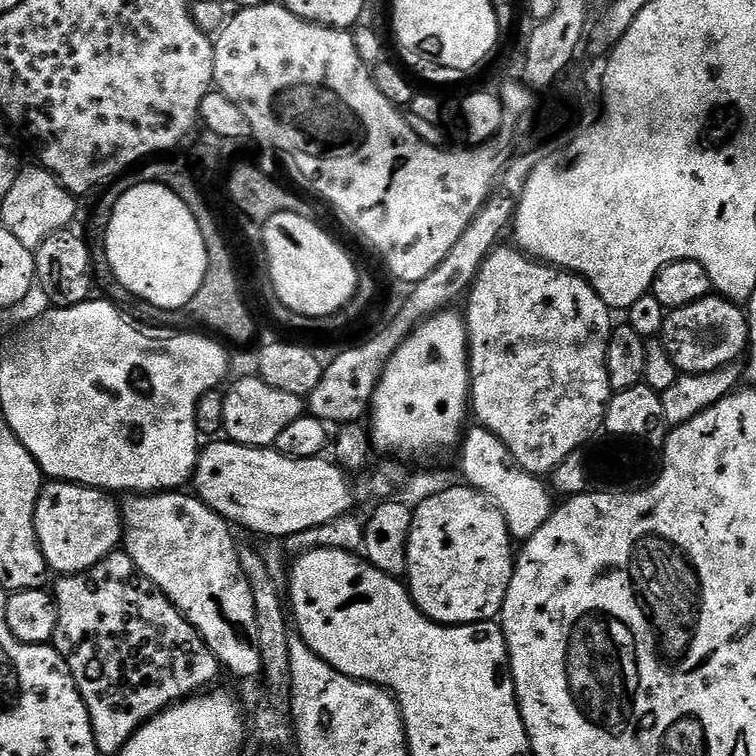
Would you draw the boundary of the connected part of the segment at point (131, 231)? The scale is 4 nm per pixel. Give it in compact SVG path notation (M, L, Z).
M133 183L122 198L118 198L102 240L118 283L126 286L126 290L133 292L139 300L145 300L147 304L166 312L187 309L208 274L208 242L200 229L201 221L196 220L195 214L188 208L191 208L189 201L175 196L163 183Z

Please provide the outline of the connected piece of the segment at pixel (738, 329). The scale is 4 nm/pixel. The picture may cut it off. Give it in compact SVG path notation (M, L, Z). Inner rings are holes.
M709 294L703 300L693 304L671 309L662 333L662 340L665 340L663 343L681 373L709 372L725 368L728 364L736 364L739 361L739 356L748 348L748 331L750 331L748 317L745 309L739 303L719 294Z

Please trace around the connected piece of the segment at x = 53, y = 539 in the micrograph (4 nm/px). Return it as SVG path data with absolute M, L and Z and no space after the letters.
M70 480L45 483L37 508L37 528L41 548L49 560L49 567L53 573L88 572L121 547L126 536L126 521L122 515L121 505L116 505L111 499L115 500L107 491L87 488L84 484L74 484Z

